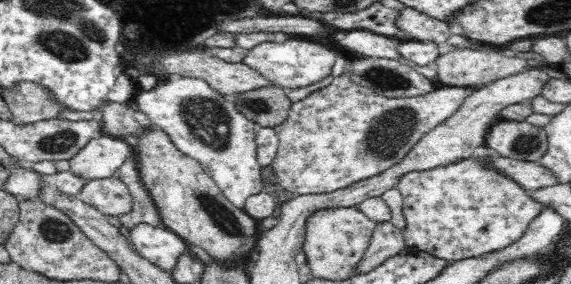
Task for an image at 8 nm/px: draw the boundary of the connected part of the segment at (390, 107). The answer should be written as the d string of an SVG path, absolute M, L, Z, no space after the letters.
M345 72L329 87L292 104L288 118L274 127L279 145L270 165L279 184L296 195L329 194L347 188L401 162L425 134L454 116L473 92L439 87L430 94L389 99L351 85Z

